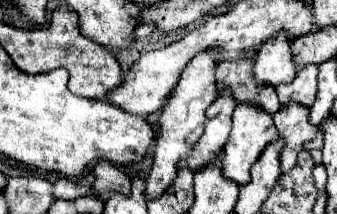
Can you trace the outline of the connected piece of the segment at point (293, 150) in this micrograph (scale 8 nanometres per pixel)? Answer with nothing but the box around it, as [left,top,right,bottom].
[272,103,320,173]

